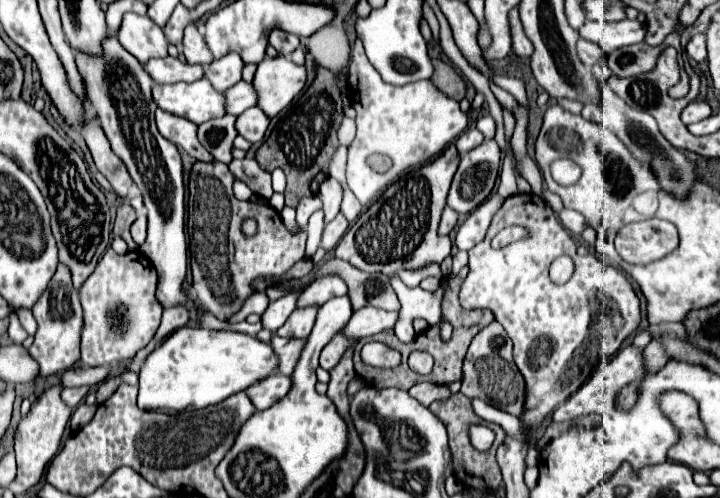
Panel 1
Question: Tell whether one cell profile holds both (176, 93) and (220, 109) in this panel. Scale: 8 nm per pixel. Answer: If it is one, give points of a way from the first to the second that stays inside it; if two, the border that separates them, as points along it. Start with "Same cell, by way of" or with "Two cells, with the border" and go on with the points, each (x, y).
Same cell, by way of (198, 102)

